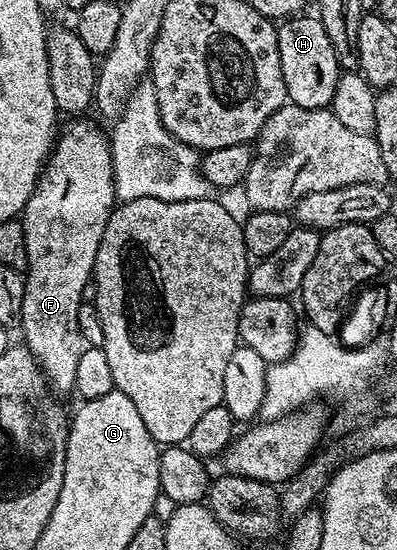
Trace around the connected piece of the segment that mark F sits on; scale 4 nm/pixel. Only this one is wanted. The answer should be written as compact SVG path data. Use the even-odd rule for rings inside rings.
M72 120L68 127L59 131L58 137L55 139L52 152L48 156L44 169L40 171L40 178L36 181L34 192L30 196L30 200L24 206L22 221L24 231L26 232L26 260L28 261L28 269L24 274L24 295L22 296L22 320L19 329L24 330L23 345L28 347L28 351L36 357L36 363L40 365L40 371L44 373L44 378L48 385L52 387L57 395L72 394L76 388L76 377L78 376L78 359L81 358L82 352L86 348L86 343L82 332L78 328L78 308L81 302L85 301L86 294L84 289L89 289L90 283L93 281L92 269L94 268L94 260L98 256L98 244L102 244L102 232L106 232L106 224L110 220L114 207L117 205L116 185L114 184L114 164L112 163L112 144L107 133L104 134L92 122L80 122L84 120Z

